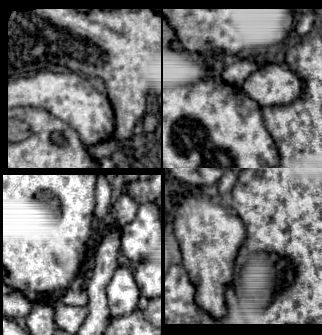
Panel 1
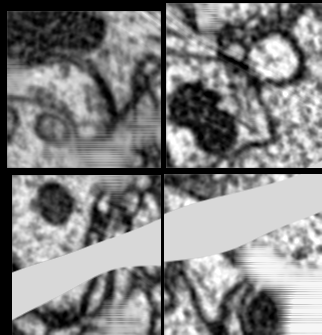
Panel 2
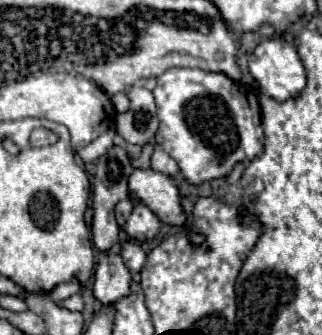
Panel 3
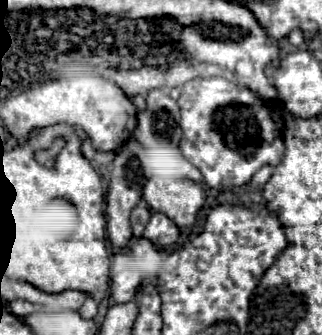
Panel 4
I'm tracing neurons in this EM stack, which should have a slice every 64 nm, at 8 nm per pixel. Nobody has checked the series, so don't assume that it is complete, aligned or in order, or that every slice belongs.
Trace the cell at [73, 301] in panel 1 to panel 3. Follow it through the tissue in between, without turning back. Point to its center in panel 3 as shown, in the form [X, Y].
[112, 279]

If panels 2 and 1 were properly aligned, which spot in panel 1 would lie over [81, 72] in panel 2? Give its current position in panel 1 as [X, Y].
[89, 90]

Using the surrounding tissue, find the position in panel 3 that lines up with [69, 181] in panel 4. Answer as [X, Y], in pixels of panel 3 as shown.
[49, 179]

